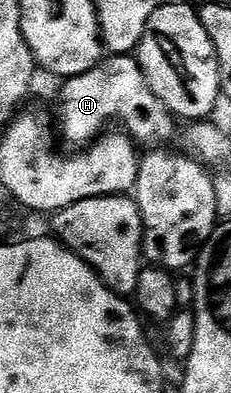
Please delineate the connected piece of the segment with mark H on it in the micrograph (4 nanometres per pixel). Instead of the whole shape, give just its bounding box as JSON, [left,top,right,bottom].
[55,54,177,148]

